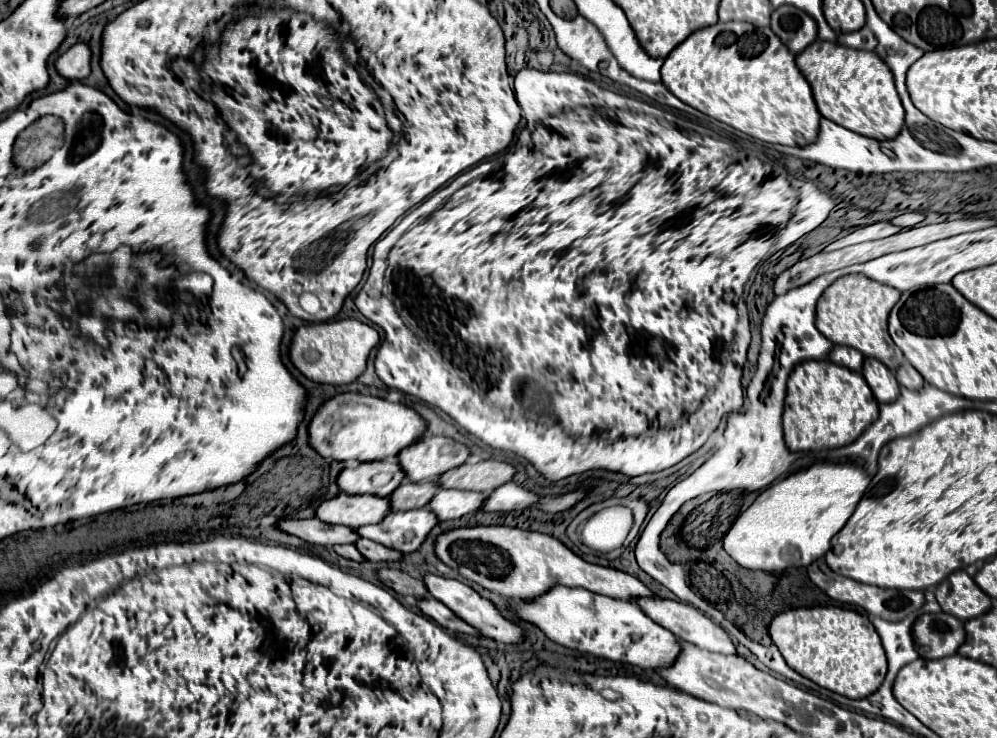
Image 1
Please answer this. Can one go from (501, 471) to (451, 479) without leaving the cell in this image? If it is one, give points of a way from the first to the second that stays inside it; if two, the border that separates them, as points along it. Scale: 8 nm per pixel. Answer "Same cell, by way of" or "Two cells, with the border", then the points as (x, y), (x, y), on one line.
Same cell, by way of (461, 472)

